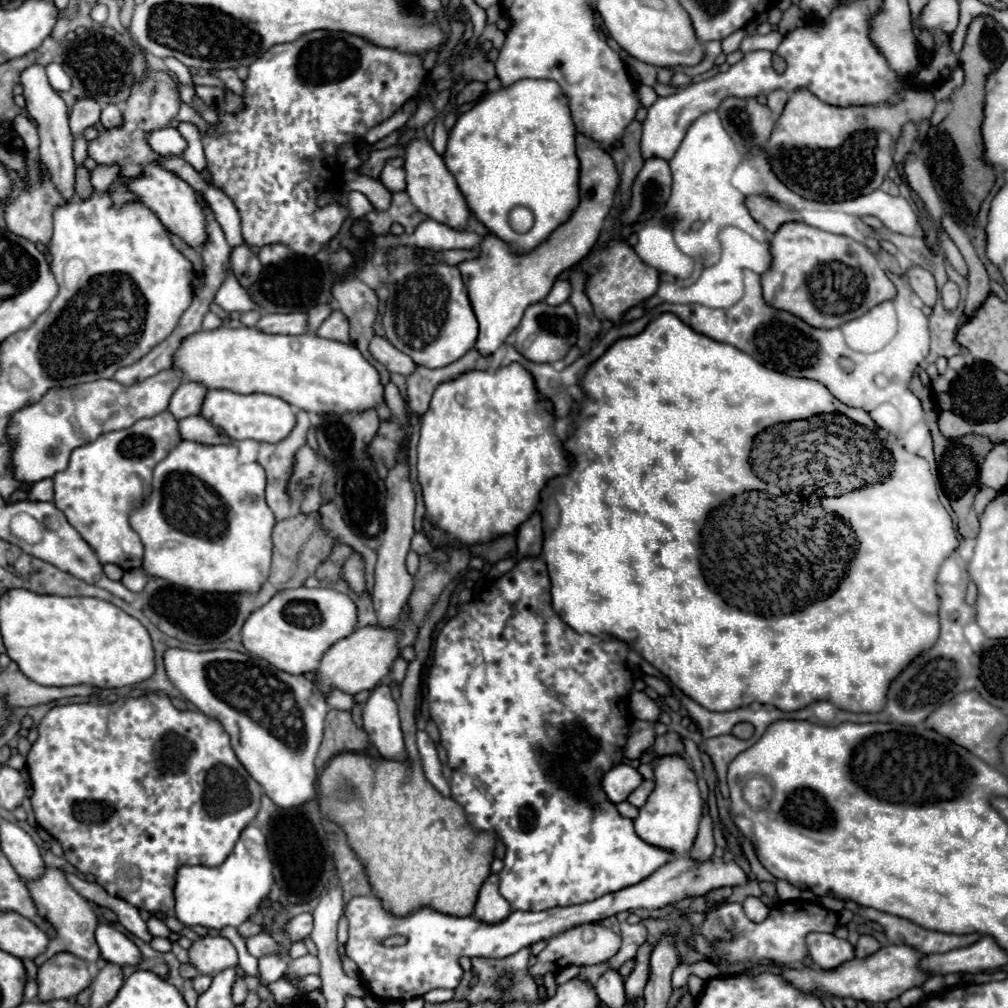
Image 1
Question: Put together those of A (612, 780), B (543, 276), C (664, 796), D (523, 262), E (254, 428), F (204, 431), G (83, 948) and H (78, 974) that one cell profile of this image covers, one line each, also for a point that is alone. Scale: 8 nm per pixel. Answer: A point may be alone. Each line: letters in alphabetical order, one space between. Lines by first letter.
A
B D
C
E
F
G
H

